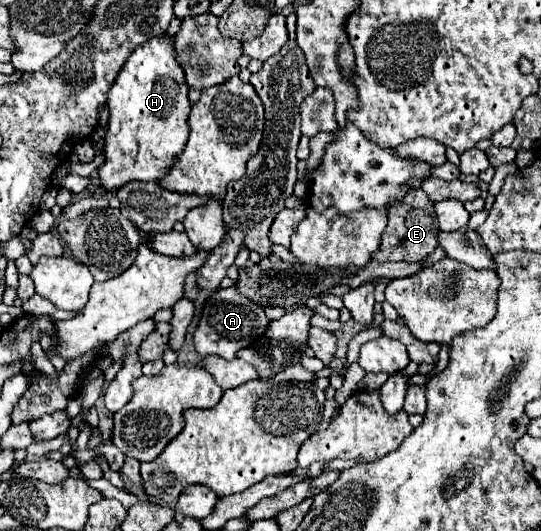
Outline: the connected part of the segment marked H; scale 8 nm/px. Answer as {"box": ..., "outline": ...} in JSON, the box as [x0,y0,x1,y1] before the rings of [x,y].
{"box":[100,35,190,191],"outline":[[[158,35],[144,45],[138,45],[134,53],[128,57],[124,67],[120,69],[112,89],[108,91],[108,131],[106,131],[106,143],[104,143],[104,155],[106,163],[100,167],[100,179],[102,185],[112,191],[116,187],[122,187],[128,181],[156,181],[162,175],[166,175],[166,169],[172,167],[174,157],[182,153],[182,147],[188,139],[188,113],[190,113],[190,99],[188,99],[188,83],[182,73],[182,65],[176,59],[174,53],[174,37],[170,35]]]}

